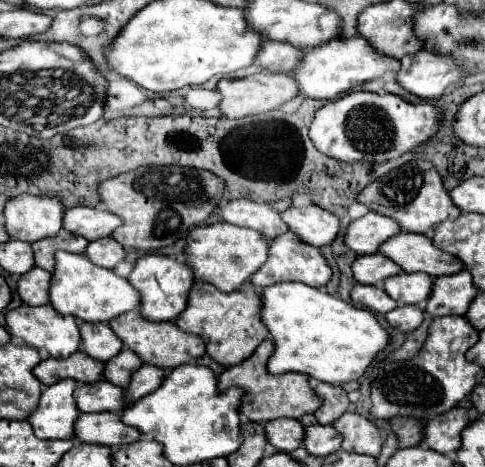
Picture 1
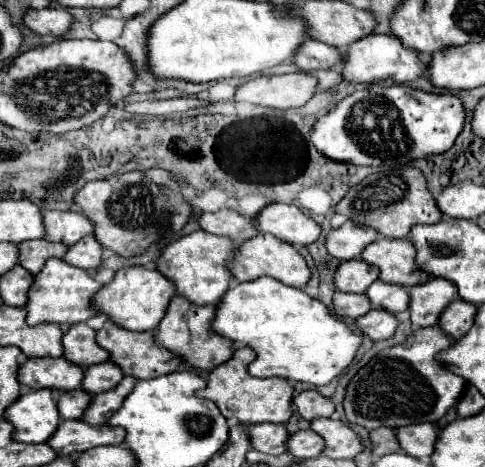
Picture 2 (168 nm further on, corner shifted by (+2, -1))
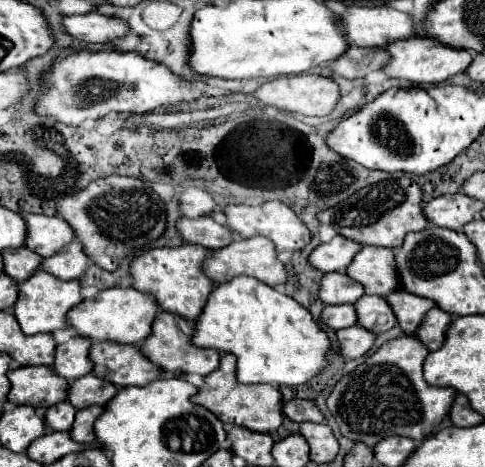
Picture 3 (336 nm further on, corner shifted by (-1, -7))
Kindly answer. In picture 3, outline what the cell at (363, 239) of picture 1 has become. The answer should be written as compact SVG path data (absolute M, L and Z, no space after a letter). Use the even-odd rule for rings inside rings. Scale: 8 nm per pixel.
M341 235L333 237L329 243L323 243L313 249L313 253L307 257L309 265L321 273L345 273L347 263L355 257L355 253L361 249L361 245L351 243L349 239L341 239Z

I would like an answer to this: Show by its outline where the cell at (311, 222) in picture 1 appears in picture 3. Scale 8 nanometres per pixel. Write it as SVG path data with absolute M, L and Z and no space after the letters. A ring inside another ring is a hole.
M265 201L263 205L257 205L257 207L227 205L227 207L223 207L223 215L227 219L227 227L237 237L263 235L275 243L277 251L297 251L297 249L303 249L311 241L311 233L305 227L305 223L295 215L295 211L291 207L287 207L281 201Z

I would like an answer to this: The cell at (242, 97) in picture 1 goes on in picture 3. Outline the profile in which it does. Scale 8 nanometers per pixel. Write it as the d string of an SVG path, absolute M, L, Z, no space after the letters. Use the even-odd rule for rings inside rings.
M291 75L291 77L277 77L265 85L261 85L255 93L259 101L265 105L275 105L279 109L291 111L291 113L301 113L301 115L329 115L333 107L337 105L341 93L339 85L331 77L321 77L321 75Z

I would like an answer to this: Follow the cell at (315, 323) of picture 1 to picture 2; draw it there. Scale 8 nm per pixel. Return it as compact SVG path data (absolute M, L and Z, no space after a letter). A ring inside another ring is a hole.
M260 277L250 283L238 283L236 287L232 285L218 305L214 331L232 341L246 343L256 351L254 363L248 365L254 377L284 377L312 385L328 385L330 381L334 381L354 361L356 351L364 341L364 335L360 331L350 329L322 301L310 297L302 289L288 287L274 277Z

